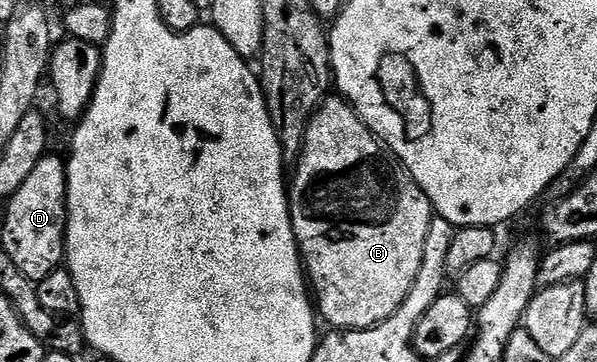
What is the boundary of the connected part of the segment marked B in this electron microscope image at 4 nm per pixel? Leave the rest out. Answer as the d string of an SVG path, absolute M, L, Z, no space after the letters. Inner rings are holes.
M340 96L326 97L325 101L318 106L313 119L309 121L305 143L301 145L301 152L295 165L297 165L297 171L294 174L292 171L291 181L287 186L289 215L293 221L293 231L297 237L297 249L301 252L303 269L311 283L315 306L320 317L322 319L325 317L330 322L330 327L339 330L368 330L371 326L387 321L397 311L399 304L403 304L403 300L409 295L417 279L419 264L423 260L423 244L427 244L427 228L431 228L431 220L435 216L432 204L427 200L425 193L413 183L413 179L406 174L404 166L396 158L387 156L381 141L365 127L361 117L353 111L353 107Z

